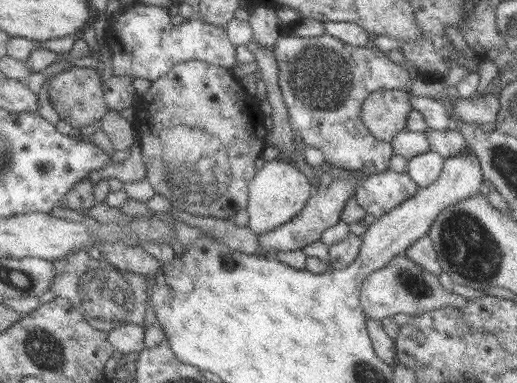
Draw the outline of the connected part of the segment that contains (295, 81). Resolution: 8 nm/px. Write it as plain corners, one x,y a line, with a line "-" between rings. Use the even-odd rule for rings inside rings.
325,34
309,38
279,36
272,49
277,62
278,85
288,114
288,123
295,138
303,145
319,149
324,161
331,166
353,170
365,176
387,170
389,158
393,154
391,145
373,138
361,123
361,103
370,92
377,89
408,92
412,85
409,72
391,62
375,47
364,48
344,44

